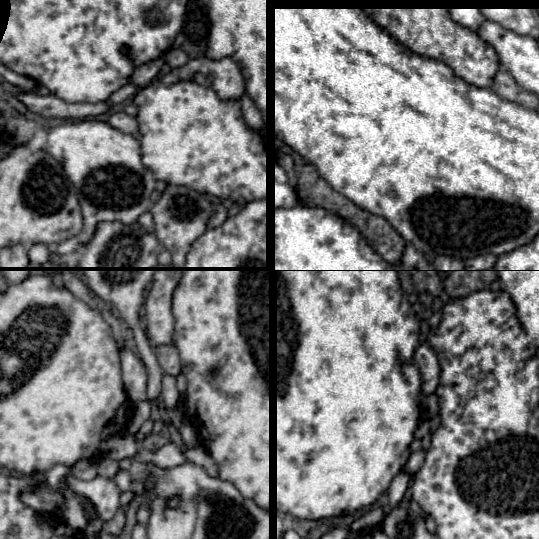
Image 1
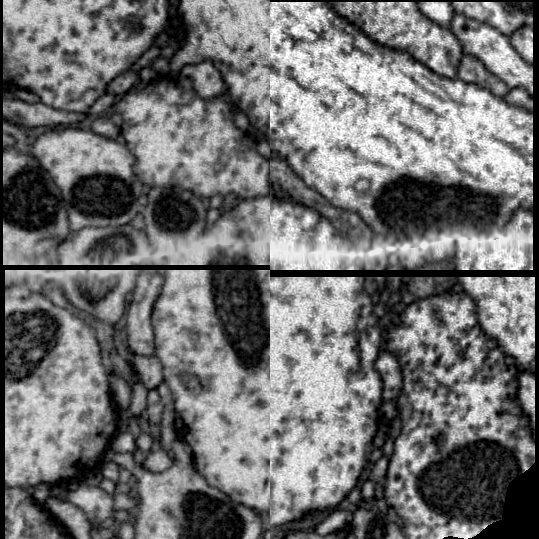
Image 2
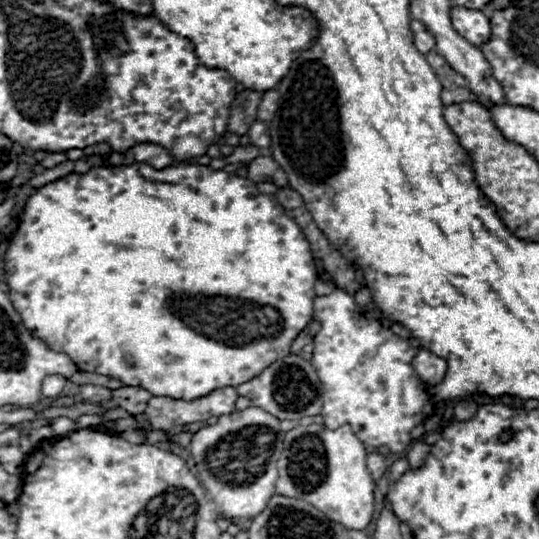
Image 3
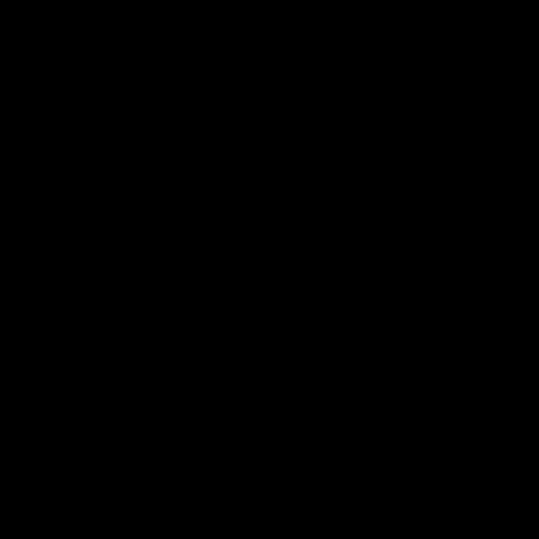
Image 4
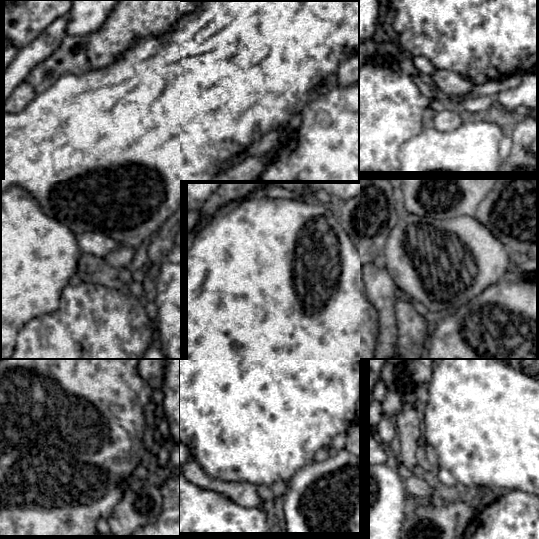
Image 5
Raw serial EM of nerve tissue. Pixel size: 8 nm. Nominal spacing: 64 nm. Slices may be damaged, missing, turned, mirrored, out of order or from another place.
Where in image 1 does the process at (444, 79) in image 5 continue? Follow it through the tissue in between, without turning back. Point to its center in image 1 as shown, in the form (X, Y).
(141, 76)

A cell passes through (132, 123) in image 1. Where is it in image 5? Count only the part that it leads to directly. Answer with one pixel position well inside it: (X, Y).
(447, 121)

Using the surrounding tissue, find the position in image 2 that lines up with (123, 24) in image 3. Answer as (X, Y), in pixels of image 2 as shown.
(515, 405)

